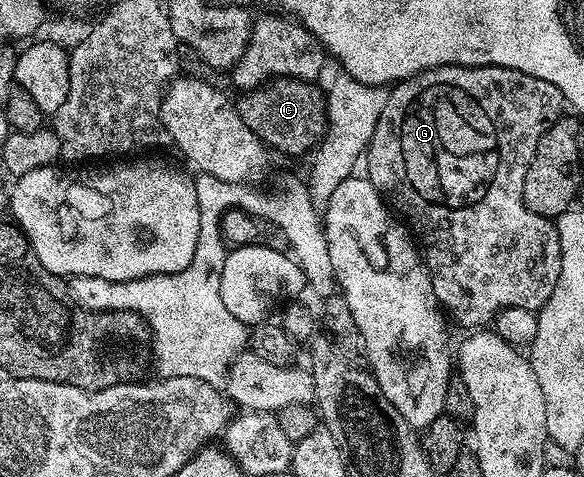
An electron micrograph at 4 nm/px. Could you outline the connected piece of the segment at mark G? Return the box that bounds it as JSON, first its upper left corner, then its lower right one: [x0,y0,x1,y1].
[366,66,566,328]

